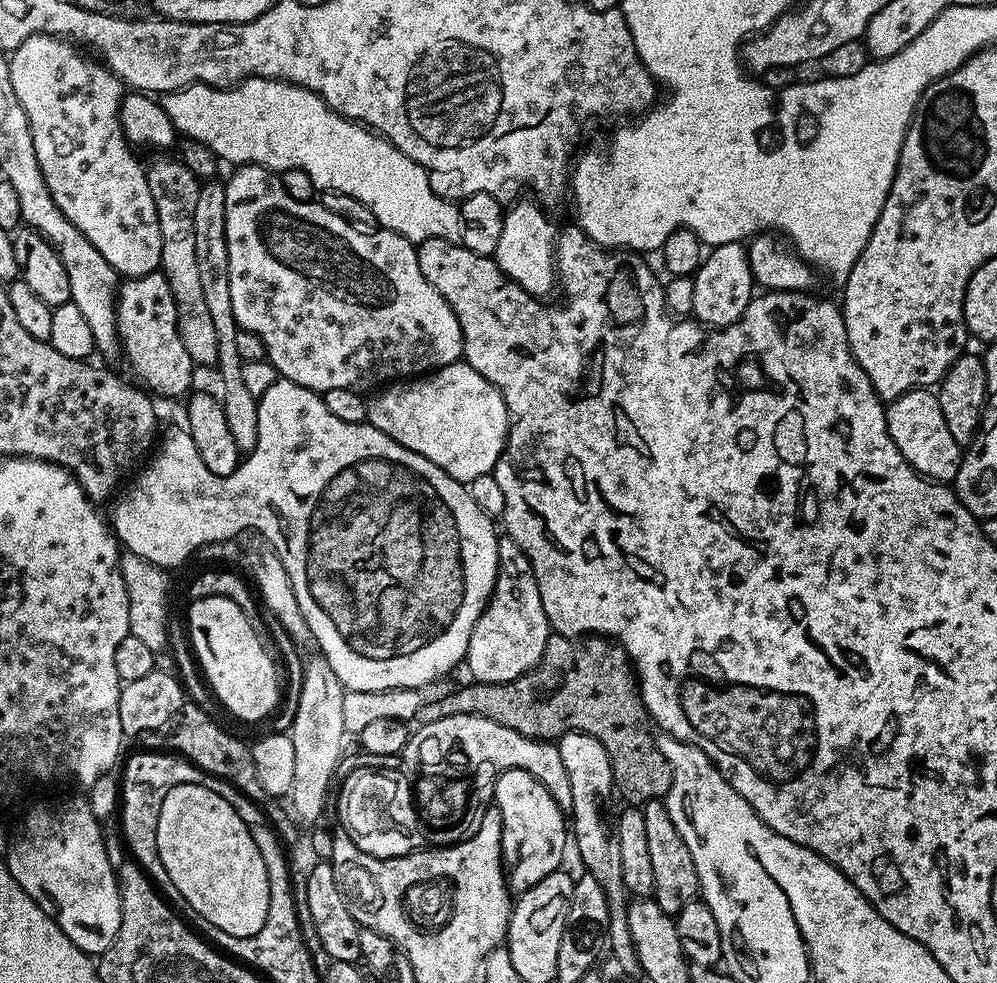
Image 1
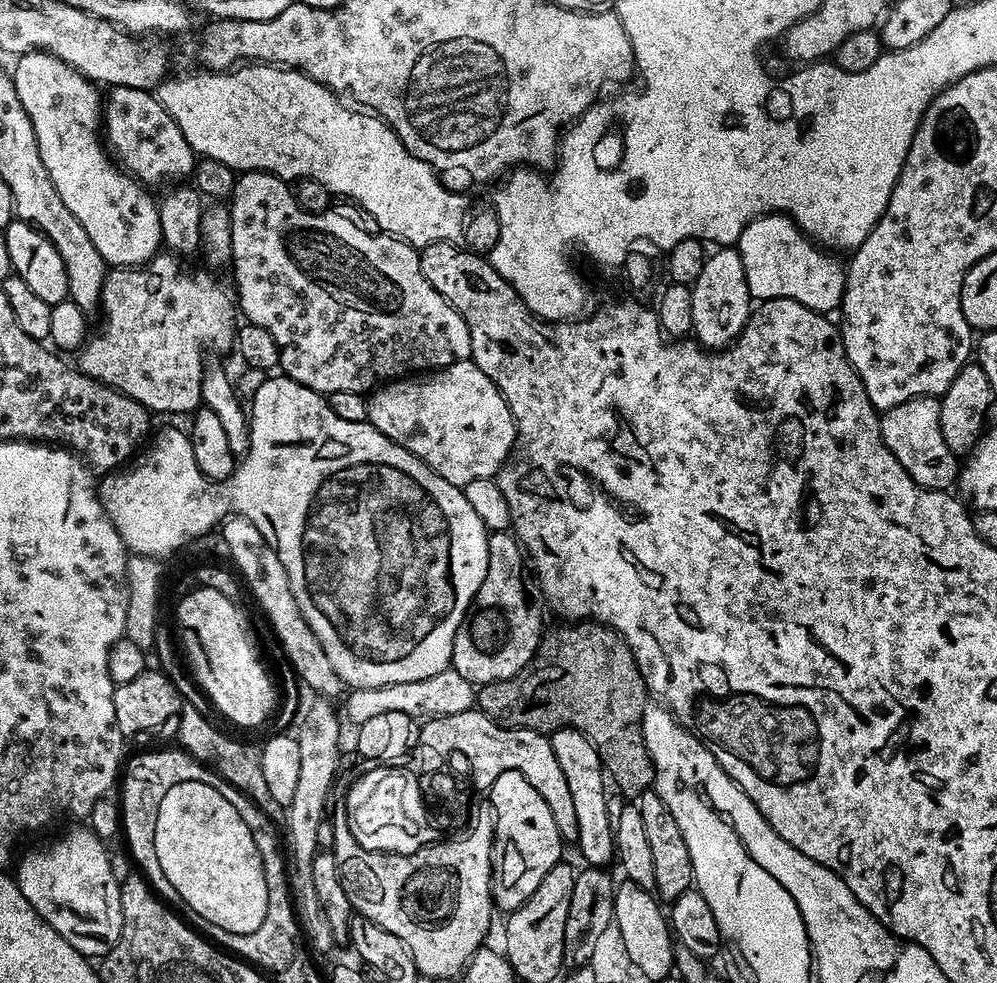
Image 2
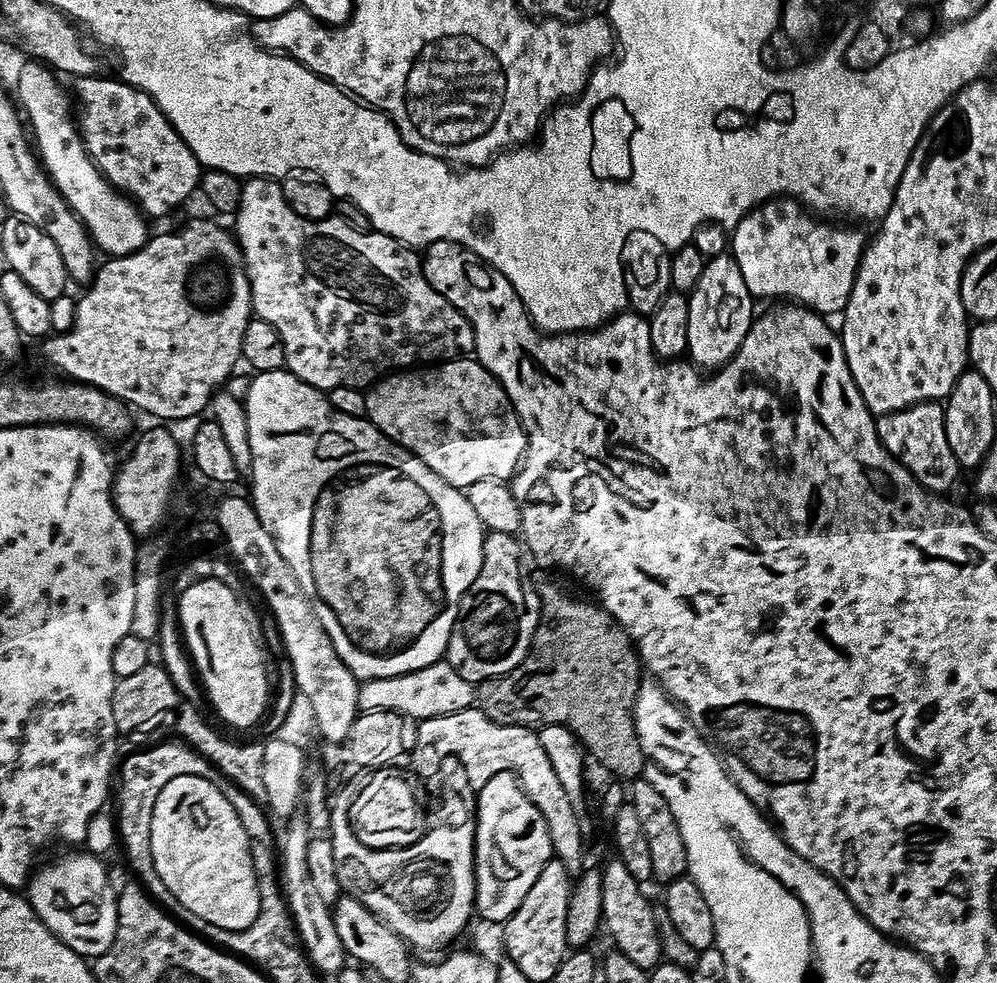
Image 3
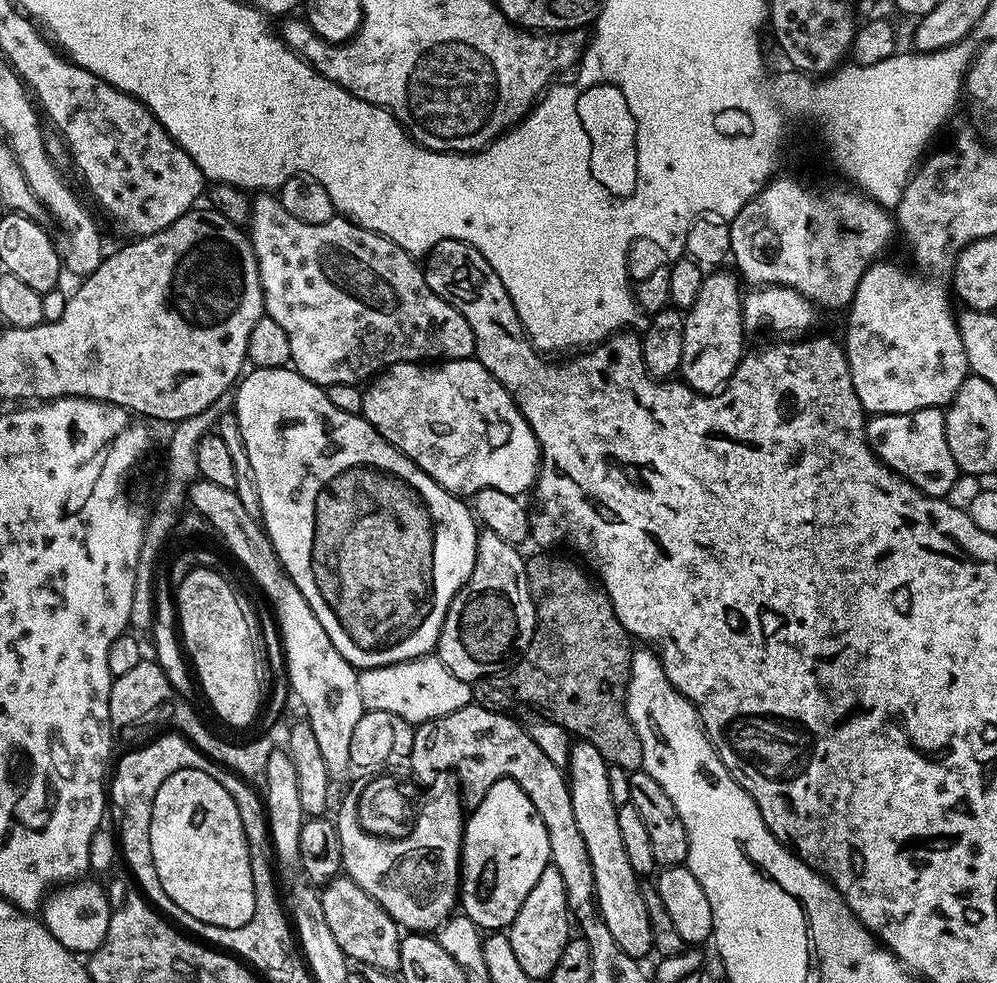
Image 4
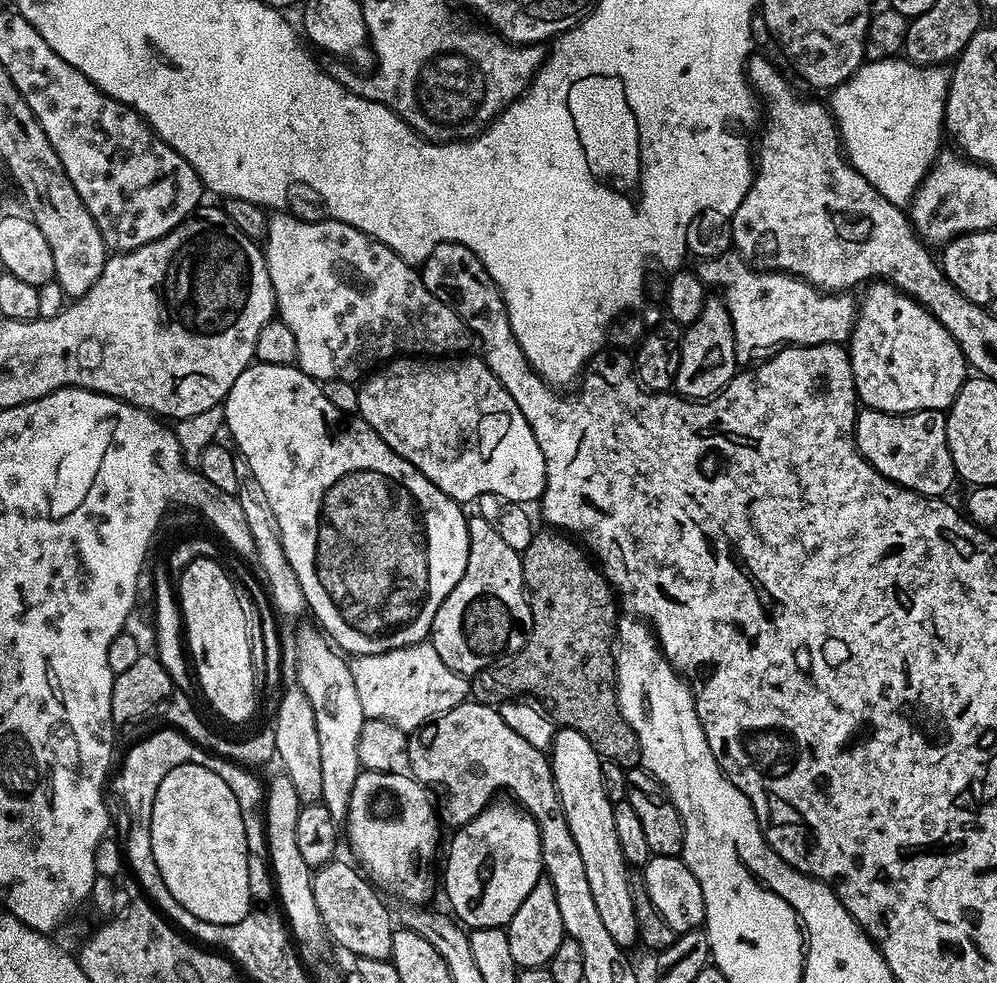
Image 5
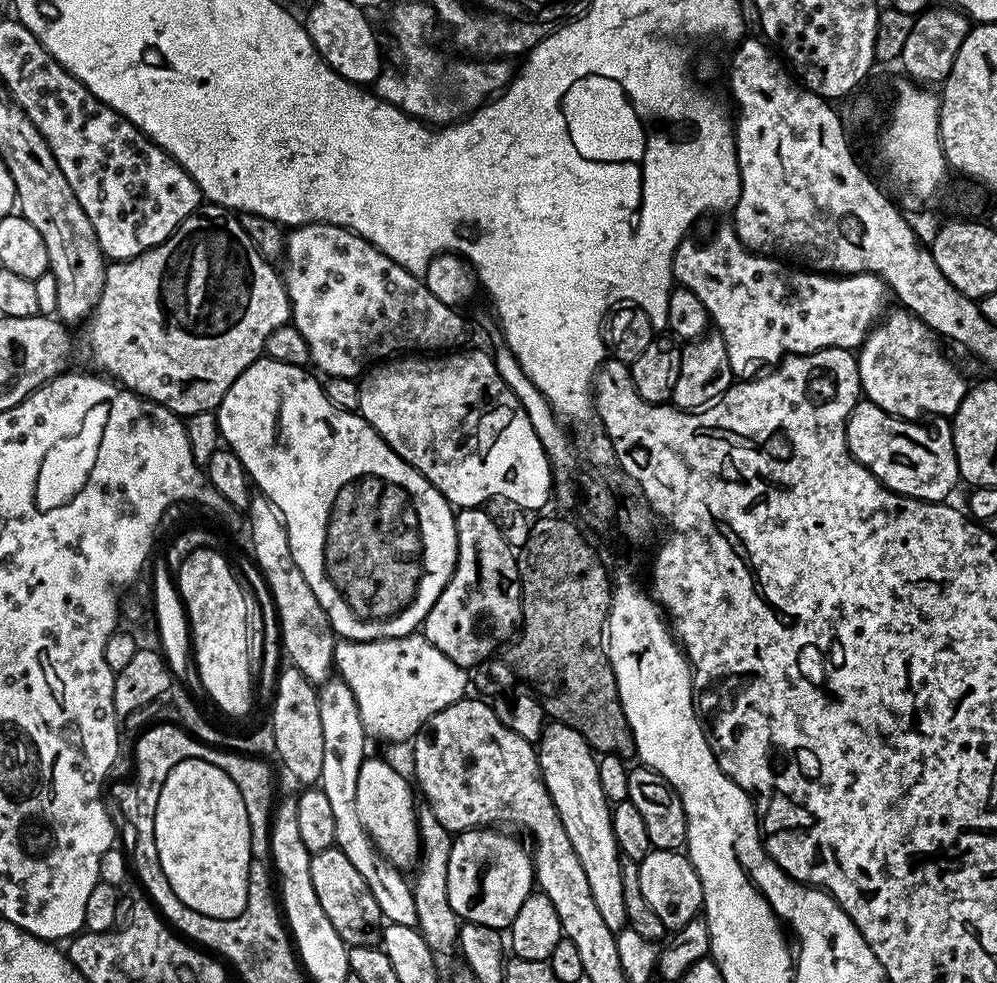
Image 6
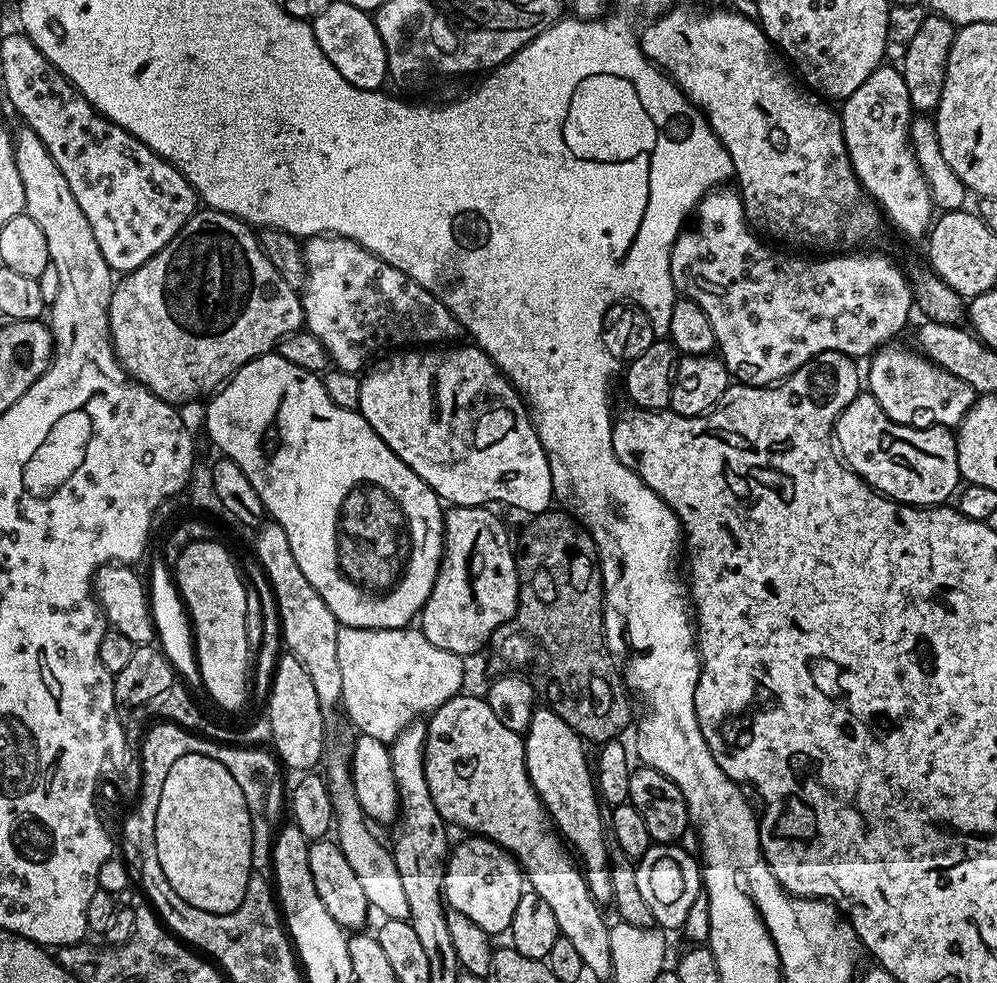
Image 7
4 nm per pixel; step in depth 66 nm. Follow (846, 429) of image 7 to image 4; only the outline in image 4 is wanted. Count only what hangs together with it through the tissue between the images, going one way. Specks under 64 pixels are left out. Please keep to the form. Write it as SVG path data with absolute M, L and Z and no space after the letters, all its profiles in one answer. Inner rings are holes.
M943 407L922 408L910 413L882 413L873 415L864 425L868 435L868 445L887 468L909 480L915 488L920 488L926 495L941 498L949 495L948 491L955 486L956 476L958 477L954 454L950 454L950 442L946 442L944 413Z

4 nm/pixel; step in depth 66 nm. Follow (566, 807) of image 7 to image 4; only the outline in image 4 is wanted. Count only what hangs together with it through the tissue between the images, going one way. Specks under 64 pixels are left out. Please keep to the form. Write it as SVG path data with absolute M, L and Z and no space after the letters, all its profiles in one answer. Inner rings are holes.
M577 739L568 755L566 779L574 818L578 821L578 830L582 830L586 854L590 854L590 866L594 866L596 906L602 922L606 922L606 930L610 930L614 942L640 962L647 952L653 951L652 923L646 902L642 902L641 877L637 876L634 866L630 866L626 845L622 843L622 833L618 830L617 806L611 801L608 767L602 754L598 754L590 742Z

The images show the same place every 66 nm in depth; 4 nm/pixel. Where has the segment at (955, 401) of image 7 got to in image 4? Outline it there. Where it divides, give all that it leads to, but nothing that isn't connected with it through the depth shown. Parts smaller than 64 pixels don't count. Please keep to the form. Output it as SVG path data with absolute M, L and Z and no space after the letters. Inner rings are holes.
M874 262L862 274L862 278L856 287L856 293L852 295L852 303L848 305L846 312L848 316L848 365L850 366L851 381L854 383L854 390L858 396L861 408L869 415L880 415L882 413L910 413L914 410L931 407L947 407L957 393L958 387L970 374L966 350L962 346L962 334L958 334L958 326L954 319L954 311L948 305L950 292L947 287L943 288L936 280L928 276L919 276L916 272L907 272L896 264L884 264L885 262Z

